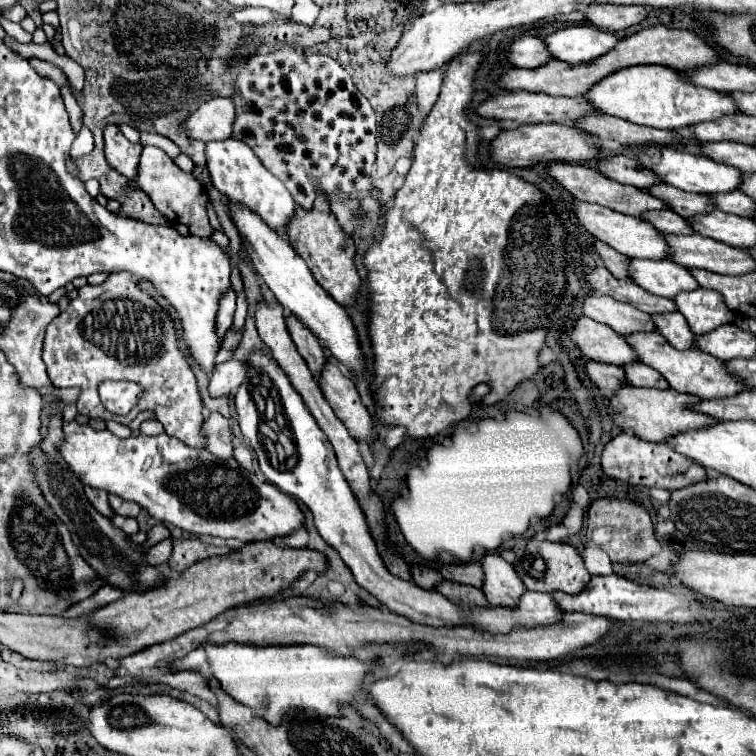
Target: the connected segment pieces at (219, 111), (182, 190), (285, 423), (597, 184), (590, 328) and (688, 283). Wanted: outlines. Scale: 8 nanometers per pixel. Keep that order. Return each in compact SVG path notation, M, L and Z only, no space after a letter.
M215 97L203 103L187 121L185 131L191 139L221 141L231 137L231 125L235 119L235 105L231 99Z
M143 147L143 155L141 155L141 163L139 163L139 173L135 177L135 183L139 189L143 189L149 199L153 201L153 205L171 221L177 223L185 223L189 225L191 233L197 237L211 237L211 225L207 219L207 201L208 196L201 185L201 181L195 179L193 173L187 173L183 169L179 169L175 165L173 159L169 159L169 155L165 155L165 151L157 149L157 147Z
M251 355L249 357L247 377L245 377L243 385L239 387L239 391L235 395L235 407L237 407L241 433L249 441L249 445L255 449L261 471L267 477L267 481L273 483L275 487L279 487L283 493L301 499L313 511L313 519L315 519L315 525L317 525L321 537L331 547L335 547L339 551L341 559L351 569L355 581L363 589L367 589L371 595L375 595L389 611L393 611L397 615L403 615L413 623L423 623L423 625L433 625L433 627L455 627L455 625L461 625L461 623L469 623L469 625L477 627L477 631L489 631L489 633L495 633L495 635L509 633L513 627L527 627L529 629L529 627L537 627L537 625L549 625L549 623L555 623L557 619L561 619L561 611L555 605L555 601L549 593L525 591L515 607L493 607L493 605L489 605L489 607L469 607L469 611L461 611L461 607L453 607L453 603L449 603L449 599L445 599L441 593L437 593L433 589L421 589L413 581L401 581L399 577L389 573L387 567L383 565L379 553L377 553L373 537L369 535L365 515L363 515L357 499L353 497L343 473L337 467L335 451L333 451L329 439L319 429L317 421L313 419L309 409L305 407L301 395L293 389L289 377L277 367L273 357L261 357L261 355Z
M553 163L551 167L547 167L549 177L553 177L559 185L563 185L575 199L579 201L587 201L587 203L599 203L603 207L609 207L613 211L625 213L625 215L635 215L641 217L647 211L655 211L655 209L667 209L667 203L643 189L637 189L633 185L621 185L605 175L601 175L601 171L591 169L587 165L575 165L575 163Z
M581 317L571 333L575 345L581 347L583 355L597 363L629 365L637 363L637 351L625 343L625 337L615 333L611 327L597 323L589 317Z
M631 259L629 277L649 293L669 299L683 291L697 289L697 279L693 279L691 271L675 261Z

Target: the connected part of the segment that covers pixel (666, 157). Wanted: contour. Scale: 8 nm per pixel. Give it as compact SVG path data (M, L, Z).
M645 147L645 151L637 155L637 159L641 161L643 167L655 171L663 179L663 183L685 189L685 191L693 191L693 193L711 193L711 195L729 193L729 191L739 189L741 179L743 179L743 173L737 171L735 167L717 163L709 157L695 157L675 147Z

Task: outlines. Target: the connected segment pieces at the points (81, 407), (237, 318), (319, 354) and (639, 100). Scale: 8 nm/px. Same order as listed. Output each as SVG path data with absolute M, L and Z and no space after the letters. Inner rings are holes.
M111 273L107 283L101 287L85 287L85 291L77 299L69 303L65 311L61 311L49 325L43 341L43 361L47 365L49 379L55 387L79 387L81 395L77 399L77 411L87 415L89 419L103 419L103 421L117 421L127 425L140 412L150 410L155 413L155 419L163 423L165 433L173 435L185 445L193 449L205 449L205 433L201 431L205 417L203 417L203 401L195 383L195 375L185 359L185 355L177 347L177 335L173 321L169 315L145 293L139 289L137 281L129 273ZM117 353L125 353L121 359ZM107 379L127 379L143 385L143 395L139 403L125 417L117 417L107 413L103 407L97 387Z
M242 290L237 296L236 310L234 313L233 325L231 326L231 328L233 328L234 330L242 329L247 316L247 311L248 311L248 304L246 300L246 295L245 292Z
M293 315L287 319L287 329L289 329L289 335L291 335L293 343L297 345L297 351L303 355L309 371L319 381L321 379L321 371L323 371L323 367L327 363L323 347L319 345L317 339L313 339L313 333L309 333Z
M637 65L621 69L617 75L601 79L585 97L605 115L615 115L655 129L681 129L739 113L737 105L733 105L731 93L717 93L707 87L697 87L677 69L665 65Z

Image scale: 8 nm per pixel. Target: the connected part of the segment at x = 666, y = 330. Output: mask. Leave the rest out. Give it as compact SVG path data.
M663 313L663 315L653 315L653 321L657 325L657 331L677 349L697 349L697 341L693 331L689 331L689 325L685 323L681 313Z

